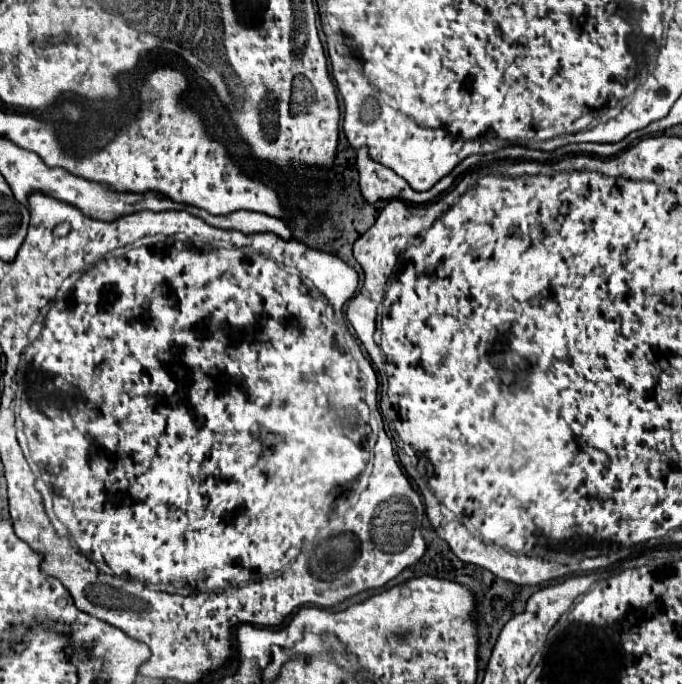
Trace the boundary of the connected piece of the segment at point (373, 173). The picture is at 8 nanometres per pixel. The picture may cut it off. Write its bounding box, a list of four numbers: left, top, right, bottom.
[356,148,444,204]

